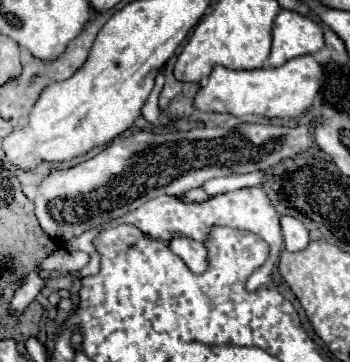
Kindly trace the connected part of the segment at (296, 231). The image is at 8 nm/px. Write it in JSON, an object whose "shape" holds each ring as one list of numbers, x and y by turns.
{"shape":[[281,216,281,228,283,228,283,238,285,238,285,246,289,252,297,252,297,250,305,250,309,244,309,230,307,226,293,218,293,216]]}

